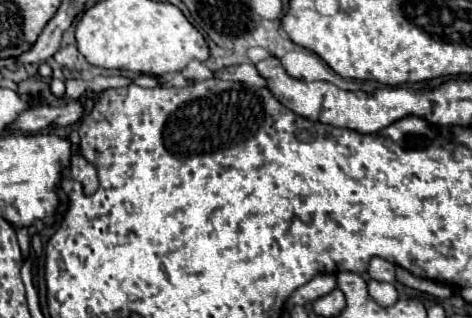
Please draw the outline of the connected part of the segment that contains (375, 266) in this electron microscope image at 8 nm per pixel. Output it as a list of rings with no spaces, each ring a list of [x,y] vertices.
[[[373,257],[367,269],[369,277],[375,281],[387,281],[387,283],[395,283],[395,265],[381,259],[381,257]]]

